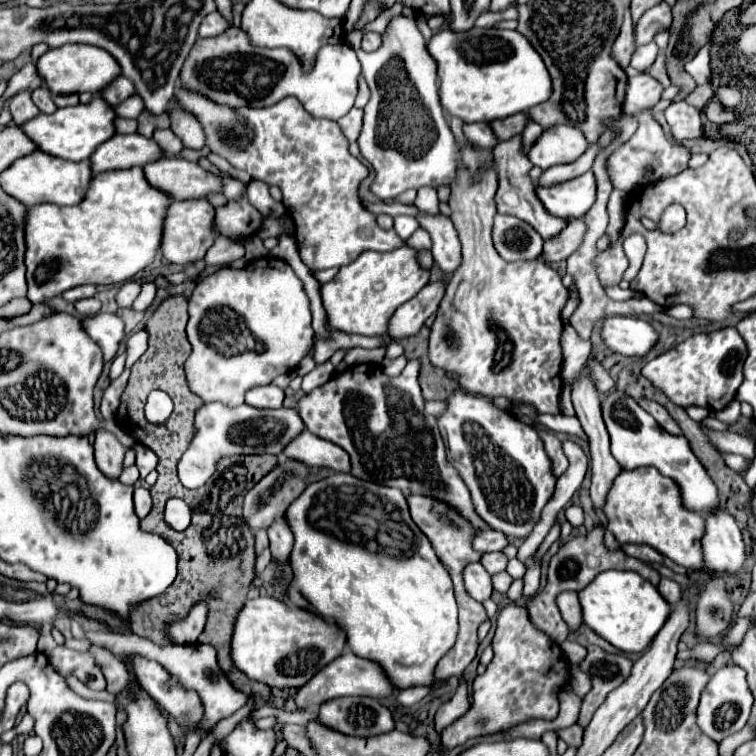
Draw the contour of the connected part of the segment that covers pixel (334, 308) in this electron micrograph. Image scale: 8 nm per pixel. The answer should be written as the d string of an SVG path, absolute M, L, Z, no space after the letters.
M403 246L393 252L383 252L383 254L381 252L363 252L355 262L339 268L337 276L331 282L321 284L319 292L321 292L323 308L327 312L327 324L333 330L339 330L345 334L361 334L361 336L385 336L387 318L391 318L391 314L401 304L411 300L427 282L429 282L429 272L417 264L417 252Z

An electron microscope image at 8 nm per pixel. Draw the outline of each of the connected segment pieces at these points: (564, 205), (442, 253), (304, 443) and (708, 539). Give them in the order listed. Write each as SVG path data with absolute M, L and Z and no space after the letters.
M585 172L577 178L553 184L553 186L539 186L535 184L537 198L541 200L543 208L559 218L581 218L595 202L595 176L593 172Z
M419 212L417 220L431 234L431 240L433 240L431 252L433 252L435 264L439 264L443 272L453 274L461 266L461 260L463 260L461 242L459 242L453 222L441 214L439 218L427 218L427 214L423 212Z
M307 428L285 446L283 456L307 466L323 466L335 472L349 472L349 454L337 444L311 434Z
M725 510L705 514L705 534L701 538L703 570L737 572L745 562L745 546L737 522Z

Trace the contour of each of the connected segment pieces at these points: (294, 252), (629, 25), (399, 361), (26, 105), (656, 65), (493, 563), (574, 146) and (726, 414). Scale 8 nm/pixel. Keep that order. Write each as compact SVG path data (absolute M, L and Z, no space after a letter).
M279 236L279 244L277 244L277 248L273 248L271 254L273 254L275 258L285 260L285 262L295 270L295 274L297 274L301 280L305 280L305 276L311 276L311 274L309 274L309 268L303 266L303 260L299 258L299 250L297 250L297 244L295 244L293 238L289 238L289 236Z
M625 10L623 16L623 24L619 30L619 38L615 40L613 48L611 48L611 58L625 70L631 62L631 56L635 52L635 40L633 40L633 22L631 22L631 14L629 10Z
M401 355L400 357L393 359L393 360L387 360L383 362L383 371L387 376L395 377L398 376L404 367L407 364L407 359L405 355Z
M25 90L25 92L19 92L17 96L11 98L9 110L11 110L11 114L13 114L13 122L15 122L15 124L23 124L23 120L33 118L35 114L39 114L37 106L35 106L33 100L31 100L31 92L27 92L27 90Z
M659 52L657 60L653 62L653 68L649 68L645 74L653 76L655 80L659 80L659 84L661 84L663 88L669 86L669 76L667 76L667 70L665 70L665 56L663 56L663 52Z
M491 552L491 554L485 554L481 558L481 564L487 568L489 574L503 572L507 568L507 562L509 562L509 558L503 552Z
M557 124L543 130L543 134L529 148L527 158L533 166L547 170L555 164L573 162L575 158L579 158L579 154L583 154L583 150L587 150L583 132L567 124Z
M735 398L729 406L725 406L719 412L715 412L715 418L721 420L721 422L725 422L727 426L733 426L741 418L741 402Z

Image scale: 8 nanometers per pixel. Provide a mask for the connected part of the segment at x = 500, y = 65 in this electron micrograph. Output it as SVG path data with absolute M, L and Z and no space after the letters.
M449 28L435 32L427 40L427 52L439 68L439 102L447 116L461 118L463 122L491 122L495 118L507 118L517 112L527 112L531 106L541 104L551 94L551 78L543 60L533 46L517 30L501 28L471 28L467 32L453 32Z

